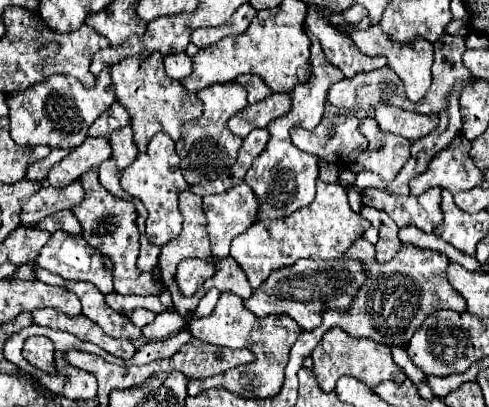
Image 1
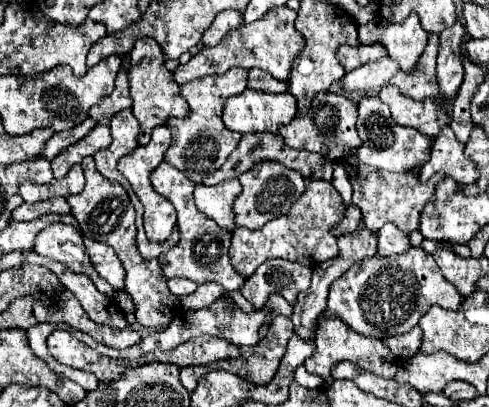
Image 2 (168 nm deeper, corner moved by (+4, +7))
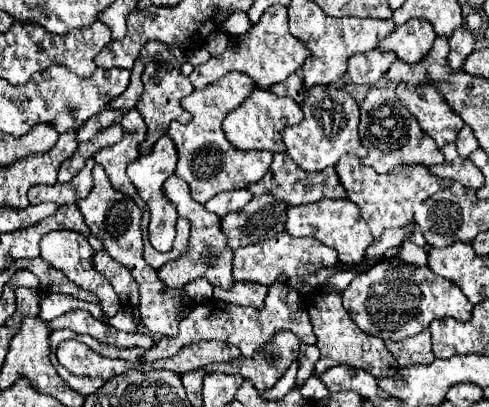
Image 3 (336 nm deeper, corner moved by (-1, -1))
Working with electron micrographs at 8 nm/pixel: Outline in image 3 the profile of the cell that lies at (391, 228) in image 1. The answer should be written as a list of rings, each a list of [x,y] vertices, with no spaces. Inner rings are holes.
[[[405,240],[403,242],[403,248],[401,248],[401,256],[399,256],[403,262],[407,264],[415,264],[415,266],[427,266],[427,254],[423,248],[419,248],[417,244]]]

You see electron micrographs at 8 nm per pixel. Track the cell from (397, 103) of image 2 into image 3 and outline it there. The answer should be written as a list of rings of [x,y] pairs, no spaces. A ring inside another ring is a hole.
[[[399,84],[397,96],[407,108],[411,108],[411,114],[417,116],[423,132],[427,132],[437,142],[437,146],[455,142],[459,130],[463,128],[463,120],[449,108],[437,86],[423,84],[409,88],[407,84]]]

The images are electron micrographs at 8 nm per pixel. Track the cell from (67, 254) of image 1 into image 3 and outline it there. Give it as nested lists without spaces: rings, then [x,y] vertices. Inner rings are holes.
[[[57,230],[57,232],[49,232],[47,236],[43,236],[41,240],[41,258],[45,262],[49,262],[53,268],[61,270],[71,282],[75,282],[77,286],[81,286],[83,290],[95,294],[99,298],[99,304],[101,304],[101,310],[105,316],[115,316],[121,308],[119,304],[119,296],[115,294],[113,286],[109,284],[109,280],[105,276],[101,276],[95,266],[93,266],[93,254],[95,250],[91,248],[91,244],[87,242],[87,238],[79,232],[63,232],[63,230]]]

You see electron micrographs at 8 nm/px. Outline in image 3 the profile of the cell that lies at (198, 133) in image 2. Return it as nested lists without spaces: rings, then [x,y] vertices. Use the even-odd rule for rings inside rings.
[[[229,72],[227,76],[221,76],[219,80],[207,84],[205,88],[193,90],[189,96],[181,100],[181,106],[191,114],[191,122],[171,124],[167,134],[177,144],[177,152],[179,152],[175,174],[189,184],[195,202],[205,204],[209,198],[213,198],[219,192],[247,188],[259,182],[267,174],[273,162],[271,152],[233,148],[221,130],[223,118],[251,94],[251,88],[255,88],[255,84],[251,84],[251,78],[247,74]]]

